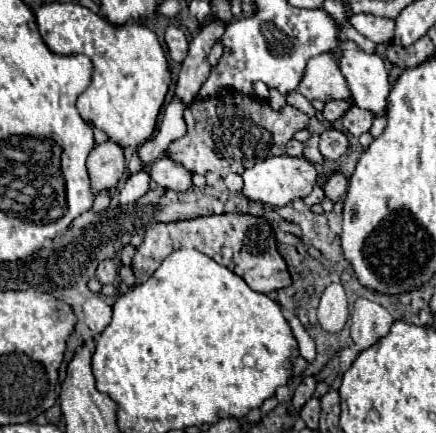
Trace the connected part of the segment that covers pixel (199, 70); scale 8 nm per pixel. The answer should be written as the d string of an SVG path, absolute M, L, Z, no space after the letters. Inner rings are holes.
M217 20L209 26L203 26L199 36L195 36L189 44L189 52L187 58L181 64L181 72L179 72L179 80L175 86L175 96L185 104L191 106L199 94L201 84L207 80L209 76L209 62L207 62L207 54L211 50L211 46L223 36L225 26Z

